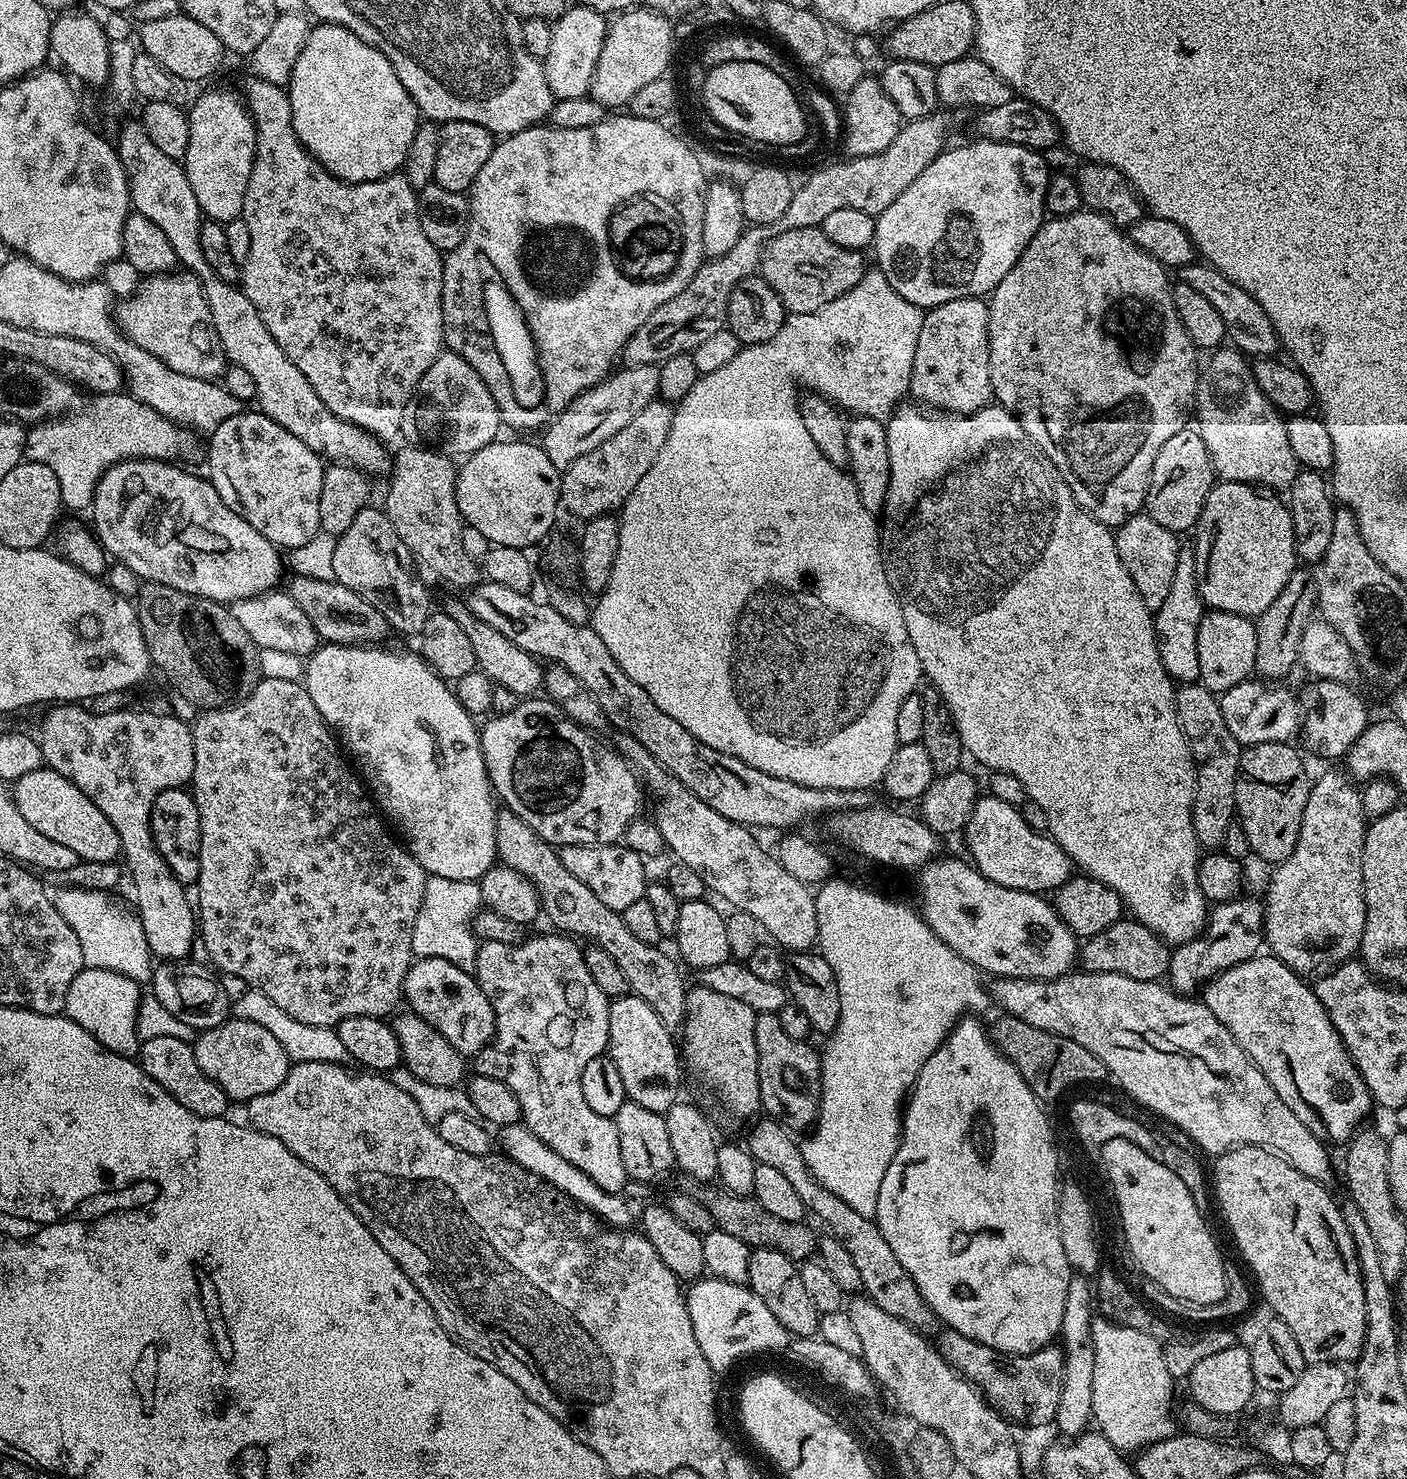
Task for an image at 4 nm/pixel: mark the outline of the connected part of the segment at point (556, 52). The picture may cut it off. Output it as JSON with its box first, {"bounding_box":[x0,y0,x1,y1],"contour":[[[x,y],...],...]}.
{"bounding_box":[542,6,608,100],"contour":[[[583,6],[569,7],[552,24],[550,50],[546,50],[542,63],[546,82],[556,100],[589,95],[592,75],[598,66],[598,54],[602,54],[604,39],[608,34],[608,25],[605,13]]]}

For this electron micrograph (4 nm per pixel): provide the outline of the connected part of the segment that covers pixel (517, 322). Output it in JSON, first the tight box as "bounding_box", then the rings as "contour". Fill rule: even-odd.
{"bounding_box":[484,278,544,408],"contour":[[[499,278],[485,279],[484,301],[494,346],[498,346],[498,354],[502,354],[502,362],[506,366],[506,374],[510,374],[510,382],[514,386],[518,402],[527,408],[541,407],[544,403],[544,379],[540,359],[536,353],[536,343],[526,326],[526,318],[518,302],[514,302],[510,290],[506,290],[506,286]]]}

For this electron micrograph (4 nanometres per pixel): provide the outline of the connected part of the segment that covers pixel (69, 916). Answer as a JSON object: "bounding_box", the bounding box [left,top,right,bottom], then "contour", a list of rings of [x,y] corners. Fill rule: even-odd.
{"bounding_box":[51,888,154,982],"contour":[[[56,888],[51,893],[52,905],[56,907],[58,914],[62,914],[66,926],[74,930],[74,938],[78,938],[78,946],[82,946],[82,958],[87,967],[114,970],[118,974],[126,974],[126,978],[137,982],[151,981],[154,957],[148,948],[146,934],[136,914],[129,909],[127,912],[112,896],[115,895],[104,890],[86,890],[85,888]]]}

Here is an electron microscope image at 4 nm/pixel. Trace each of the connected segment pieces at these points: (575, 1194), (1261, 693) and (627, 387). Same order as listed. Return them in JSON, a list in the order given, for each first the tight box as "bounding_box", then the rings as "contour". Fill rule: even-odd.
[{"bounding_box":[498,1122,634,1229],"contour":[[[523,1122],[499,1129],[498,1148],[509,1160],[530,1170],[536,1176],[541,1176],[543,1180],[565,1192],[569,1198],[581,1204],[583,1208],[590,1209],[601,1220],[622,1229],[627,1229],[631,1225],[628,1224],[631,1220],[633,1223],[634,1212],[632,1216],[631,1210],[624,1205],[625,1197],[623,1195],[602,1190],[602,1186],[598,1186],[586,1174],[582,1174],[582,1170],[578,1170],[578,1166],[566,1162],[566,1158],[562,1158],[562,1154],[554,1154],[554,1150],[550,1150],[550,1146],[546,1146],[533,1132],[529,1132]]]},{"bounding_box":[1219,678,1302,747],"contour":[[[1252,678],[1244,680],[1238,686],[1219,695],[1219,709],[1230,734],[1243,747],[1262,742],[1291,741],[1302,726],[1302,706],[1295,696],[1286,688],[1276,684],[1267,684]]]},{"bounding_box":[542,364,660,470],"contour":[[[647,364],[633,368],[624,366],[621,369],[621,372],[613,371],[599,384],[574,398],[574,402],[570,402],[566,410],[555,413],[550,423],[543,429],[542,447],[546,458],[550,458],[550,462],[554,462],[556,468],[561,470],[568,468],[574,462],[578,462],[582,454],[590,454],[590,450],[602,446],[606,438],[614,438],[614,434],[618,434],[622,426],[627,426],[635,416],[642,414],[642,410],[646,410],[646,406],[650,406],[652,400],[657,399],[660,391],[658,386],[660,370],[657,365]]]}]

